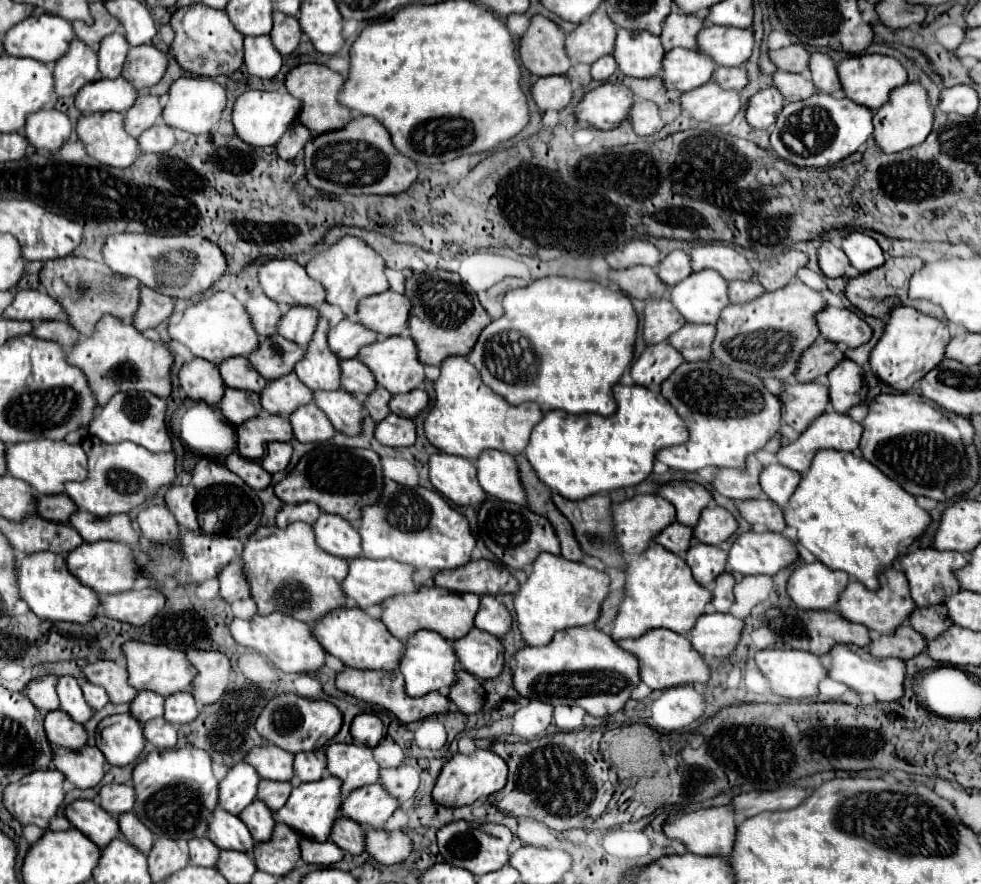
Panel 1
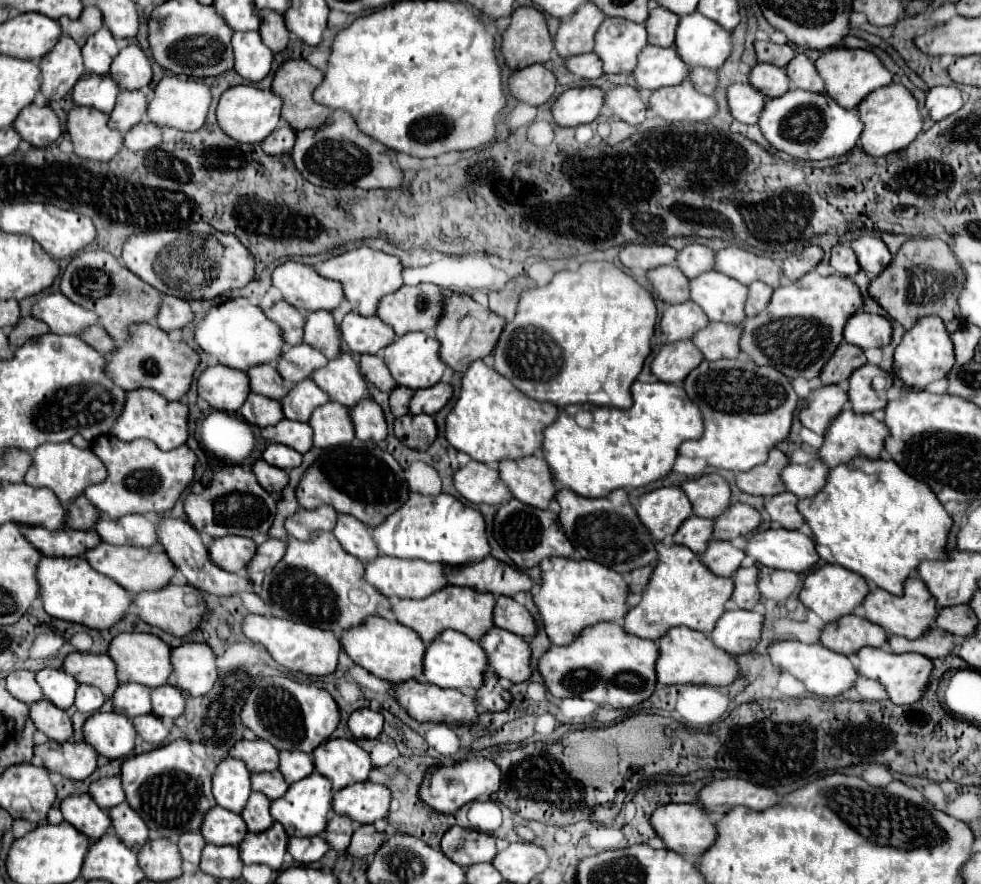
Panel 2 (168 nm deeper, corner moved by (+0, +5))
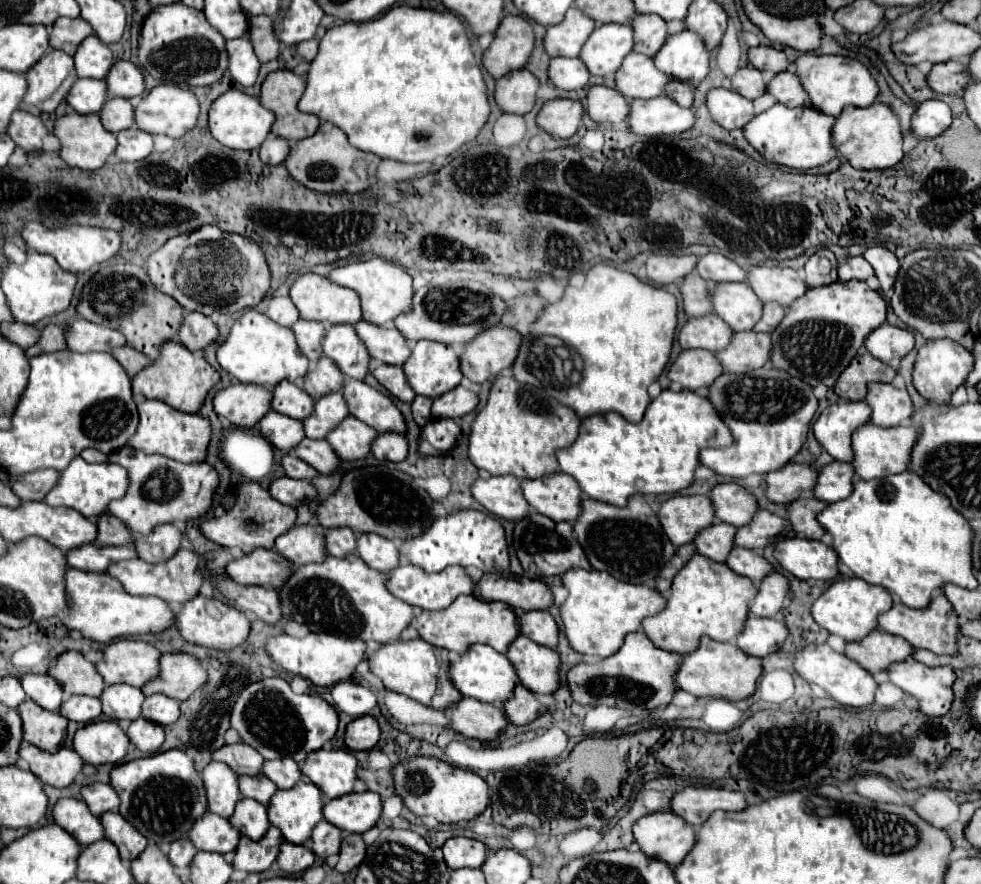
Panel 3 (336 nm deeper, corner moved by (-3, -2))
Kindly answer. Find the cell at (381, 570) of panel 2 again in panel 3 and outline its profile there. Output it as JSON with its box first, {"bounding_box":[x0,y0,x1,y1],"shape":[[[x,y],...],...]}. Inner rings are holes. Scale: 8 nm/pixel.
{"bounding_box":[386,564,474,610],"shape":[[[400,564],[392,572],[388,572],[386,588],[388,588],[390,594],[394,594],[396,598],[408,602],[410,606],[418,606],[418,608],[424,608],[424,610],[444,610],[444,608],[448,608],[456,600],[456,596],[472,594],[474,580],[460,566],[448,566],[442,572],[426,574],[418,566]]]}

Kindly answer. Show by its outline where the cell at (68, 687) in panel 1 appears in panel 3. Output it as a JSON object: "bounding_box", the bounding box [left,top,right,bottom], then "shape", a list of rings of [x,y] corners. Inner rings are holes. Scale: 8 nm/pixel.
{"bounding_box":[20,674,64,712],"shape":[[[24,674],[20,678],[24,692],[28,698],[32,698],[38,706],[44,710],[58,712],[64,702],[64,690],[60,690],[60,684],[48,676],[48,674]]]}

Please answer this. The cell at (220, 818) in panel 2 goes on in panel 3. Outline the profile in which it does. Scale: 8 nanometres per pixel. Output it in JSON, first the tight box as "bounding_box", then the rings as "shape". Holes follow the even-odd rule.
{"bounding_box":[190,812,240,854],"shape":[[[206,812],[198,818],[190,830],[190,840],[198,850],[228,854],[234,852],[240,842],[240,830],[236,830],[230,820],[220,818],[218,814]]]}

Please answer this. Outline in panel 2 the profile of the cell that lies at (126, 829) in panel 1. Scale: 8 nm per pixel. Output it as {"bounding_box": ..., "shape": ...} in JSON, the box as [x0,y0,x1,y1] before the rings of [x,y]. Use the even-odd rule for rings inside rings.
{"bounding_box":[109,803,149,851],"shape":[[[121,803],[109,811],[113,833],[131,849],[139,851],[143,843],[149,839],[149,829],[145,827],[145,821],[129,807],[129,803]]]}

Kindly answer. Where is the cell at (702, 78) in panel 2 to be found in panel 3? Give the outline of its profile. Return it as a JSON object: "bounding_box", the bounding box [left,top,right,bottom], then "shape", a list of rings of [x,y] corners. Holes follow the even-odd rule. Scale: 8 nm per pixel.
{"bounding_box":[664,78,694,108],"shape":[[[674,78],[672,82],[668,82],[664,94],[672,96],[684,108],[690,108],[694,104],[694,86],[690,82],[682,82]]]}

